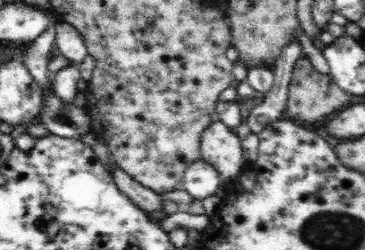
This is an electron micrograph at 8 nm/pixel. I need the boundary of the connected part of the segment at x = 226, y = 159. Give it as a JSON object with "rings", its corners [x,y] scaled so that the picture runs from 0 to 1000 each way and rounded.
{"rings":[[[586,480],[551,544],[551,624],[553,644],[592,668],[592,680],[605,696],[611,724],[641,720],[663,688],[668,664],[679,652],[668,636],[668,608],[658,552],[647,532],[636,528],[627,504],[619,504],[603,480]]]}

